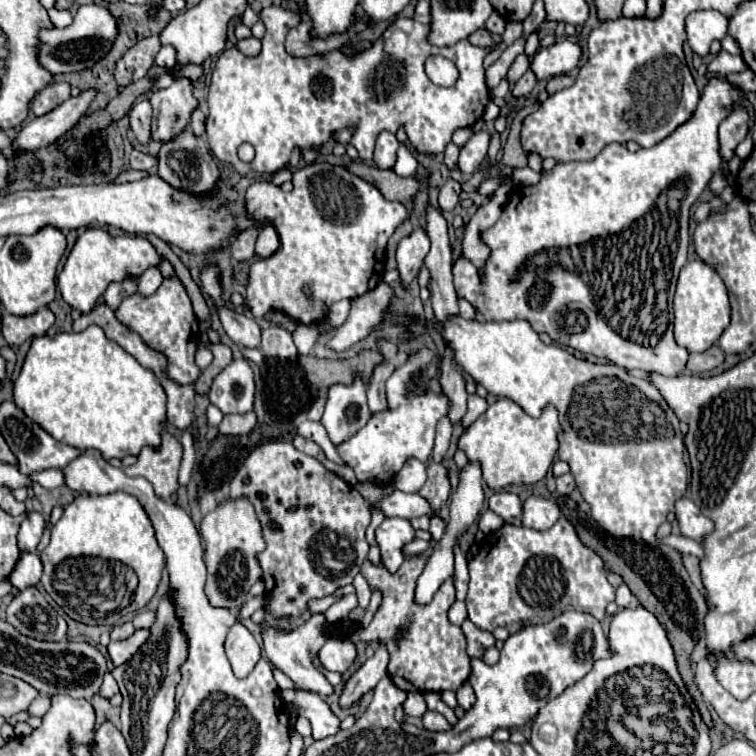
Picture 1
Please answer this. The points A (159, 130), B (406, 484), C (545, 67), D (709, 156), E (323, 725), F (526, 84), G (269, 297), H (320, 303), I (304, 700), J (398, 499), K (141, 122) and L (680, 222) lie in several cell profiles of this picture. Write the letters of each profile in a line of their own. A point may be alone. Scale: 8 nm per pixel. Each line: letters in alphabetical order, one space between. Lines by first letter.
A
B
C
D L
E I
F
G H
J
K

